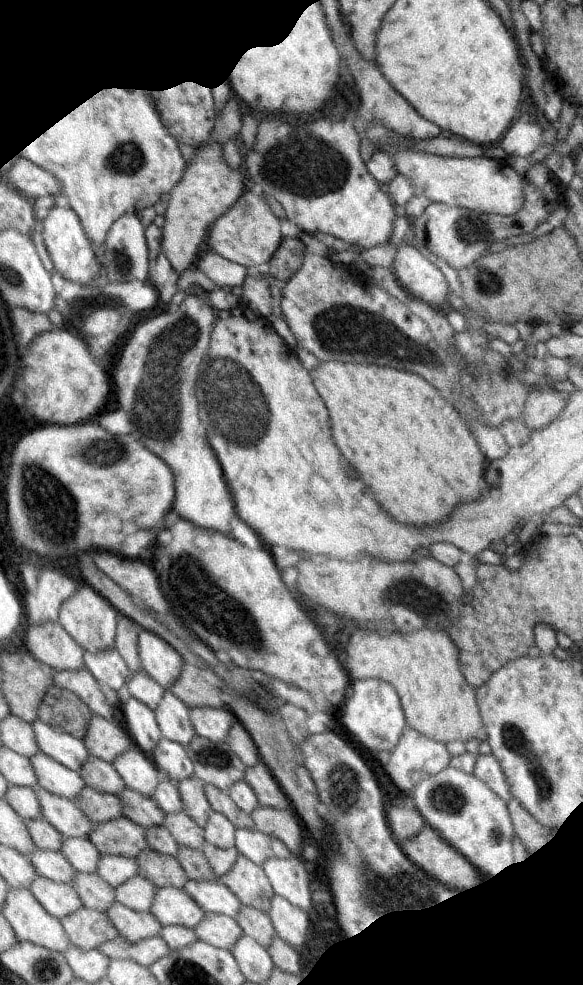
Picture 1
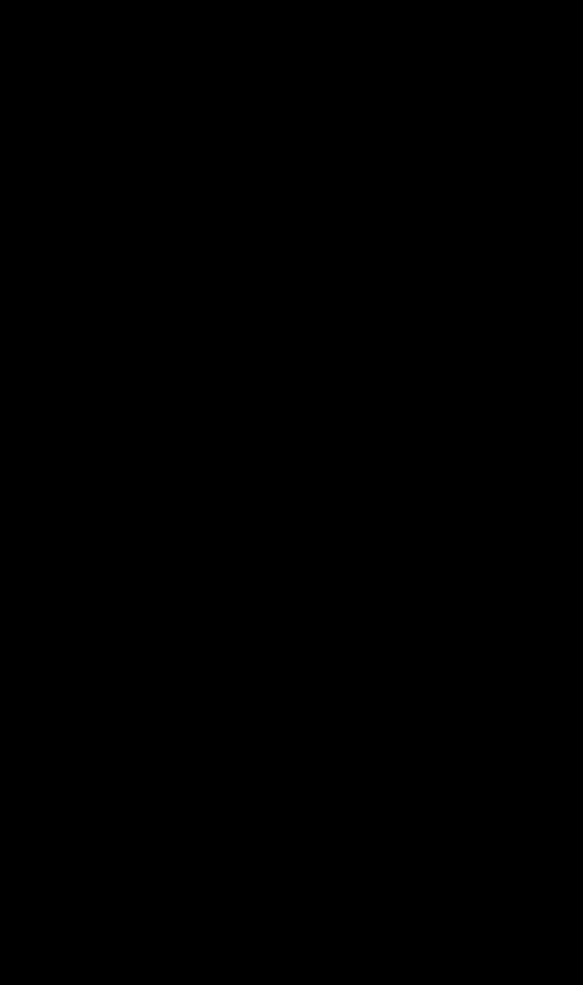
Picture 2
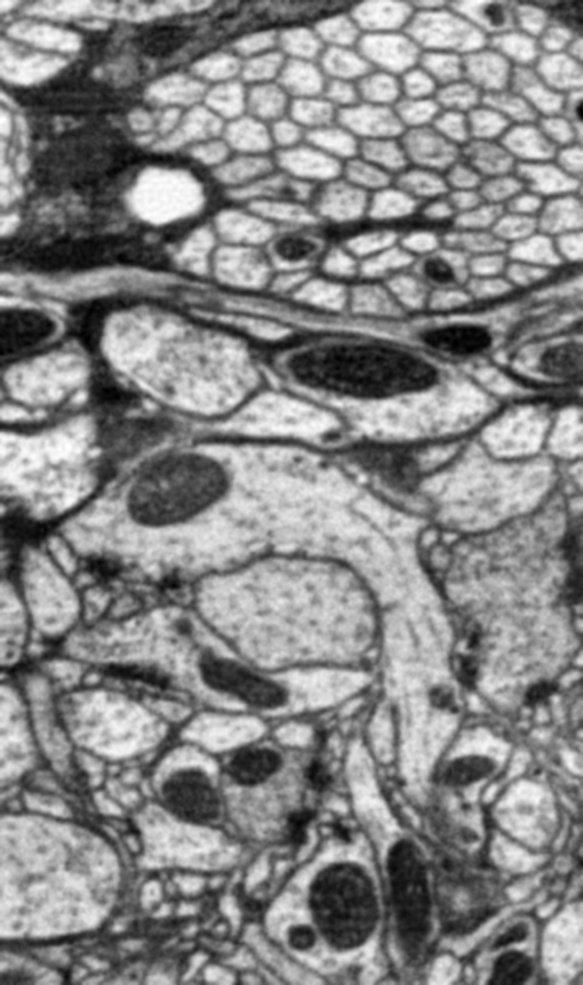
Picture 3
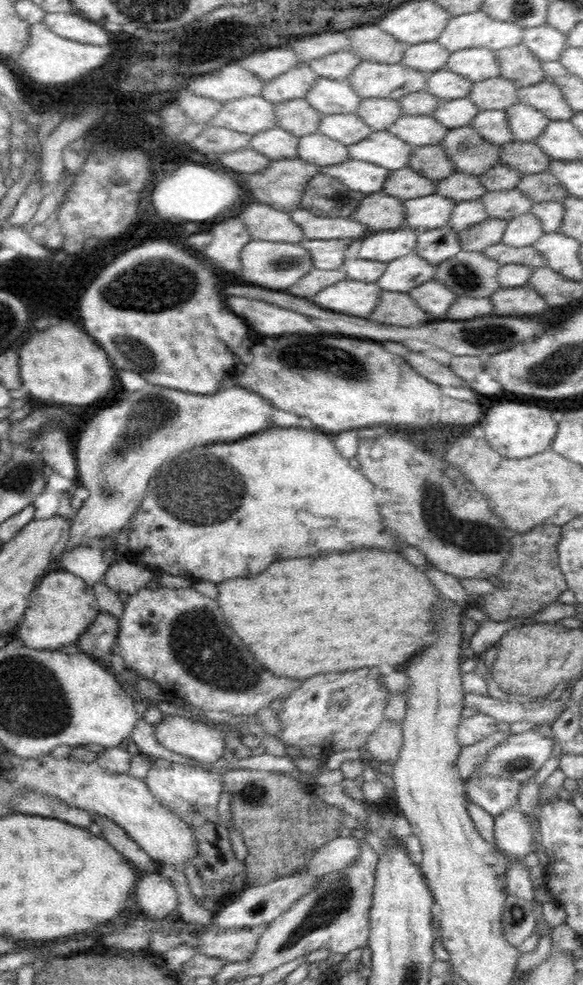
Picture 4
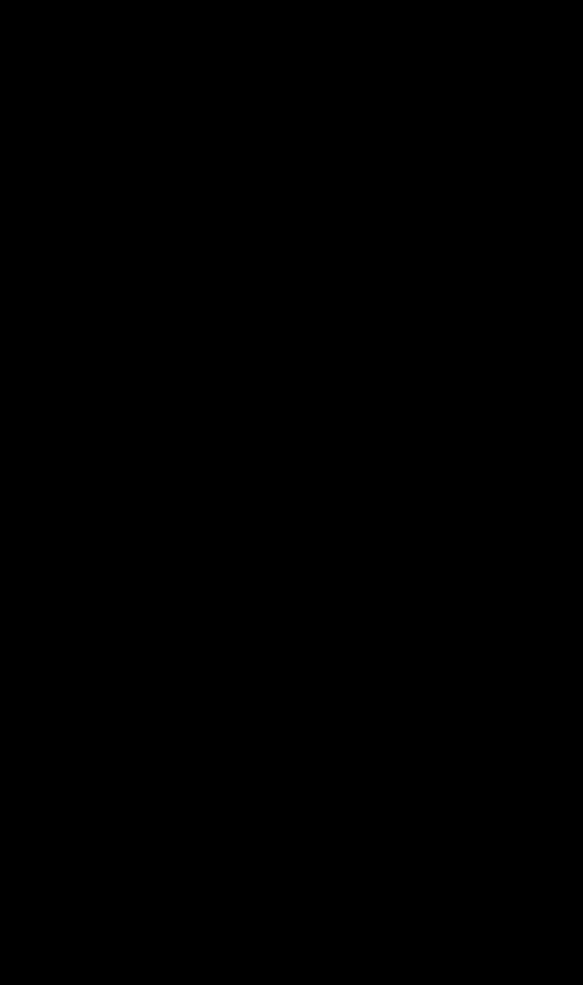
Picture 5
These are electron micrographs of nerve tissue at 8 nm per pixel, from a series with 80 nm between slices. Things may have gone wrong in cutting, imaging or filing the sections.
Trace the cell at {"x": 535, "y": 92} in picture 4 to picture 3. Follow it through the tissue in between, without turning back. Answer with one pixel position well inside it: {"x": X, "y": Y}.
{"x": 519, "y": 111}

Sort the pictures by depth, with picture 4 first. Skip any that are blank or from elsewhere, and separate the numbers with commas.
4, 1, 3

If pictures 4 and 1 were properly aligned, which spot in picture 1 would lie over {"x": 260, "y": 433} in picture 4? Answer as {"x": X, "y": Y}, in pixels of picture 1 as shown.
{"x": 227, "y": 490}

